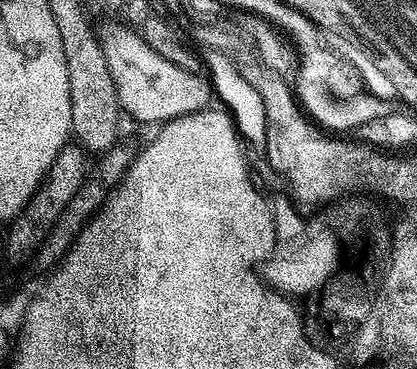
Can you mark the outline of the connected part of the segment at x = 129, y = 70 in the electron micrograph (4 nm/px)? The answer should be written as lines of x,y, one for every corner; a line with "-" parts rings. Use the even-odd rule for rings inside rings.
120,24
101,30
99,41
125,115
130,114
140,122
163,124
182,115
209,109
211,102
208,101
213,101
214,91
211,81
203,73
186,70
160,56
146,44
141,33

